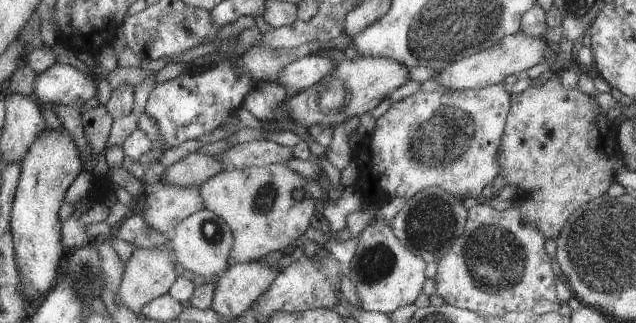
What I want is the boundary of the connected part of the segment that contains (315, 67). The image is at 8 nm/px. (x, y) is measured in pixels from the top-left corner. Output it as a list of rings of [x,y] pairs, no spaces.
[[[309,54],[284,66],[276,82],[282,87],[301,91],[326,76],[336,65],[333,59]]]

